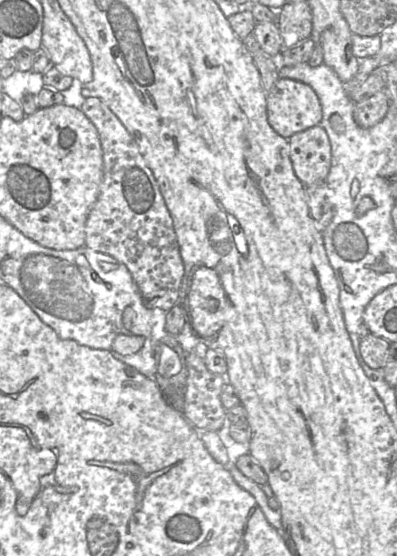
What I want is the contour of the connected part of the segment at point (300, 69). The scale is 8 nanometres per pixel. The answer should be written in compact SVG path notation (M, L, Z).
M308 62L295 66L280 65L278 77L301 81L315 91L322 109L322 120L318 125L324 128L327 135L327 119L330 120L332 114L354 109L355 103L350 99L345 84L334 70L324 63L316 67L310 66Z

